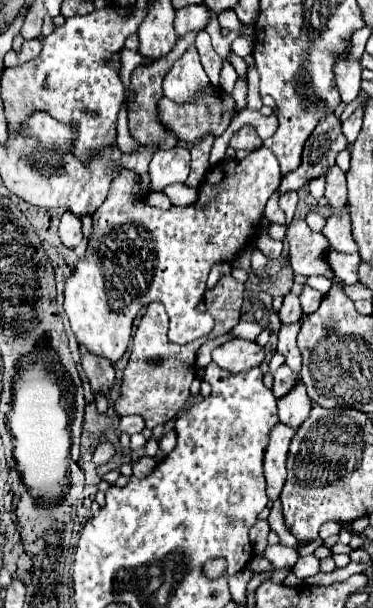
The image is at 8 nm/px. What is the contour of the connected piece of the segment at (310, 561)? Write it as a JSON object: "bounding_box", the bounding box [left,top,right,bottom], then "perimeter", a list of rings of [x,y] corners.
{"bounding_box":[292,555,320,579],"perimeter":[[[306,555],[306,557],[300,557],[296,561],[296,565],[292,567],[292,573],[300,579],[306,579],[310,575],[316,575],[320,571],[320,561],[314,557],[314,555]]]}

